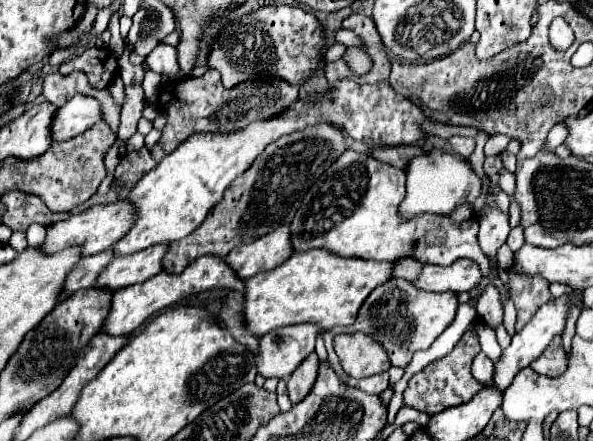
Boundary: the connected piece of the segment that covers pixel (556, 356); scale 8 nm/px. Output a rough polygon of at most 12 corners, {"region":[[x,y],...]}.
{"region":[[560,337],[530,367],[546,377],[566,371],[568,357]]}

